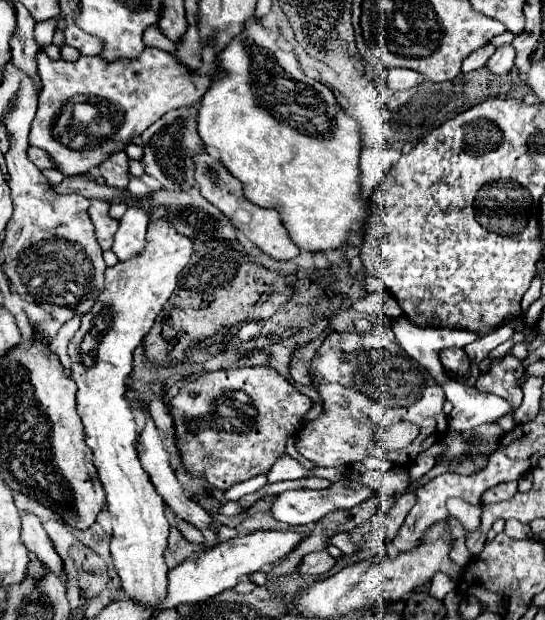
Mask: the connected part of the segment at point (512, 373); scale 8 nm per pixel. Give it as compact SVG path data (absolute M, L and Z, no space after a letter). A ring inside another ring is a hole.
M507 354L503 360L495 360L491 370L485 374L479 374L479 378L475 382L477 390L501 396L509 402L511 410L505 416L501 416L501 420L497 420L497 424L501 426L503 432L509 432L515 428L513 414L521 406L521 400L523 400L523 390L521 390L521 386L517 386L517 380L523 376L523 370L525 368L523 368L521 360Z

